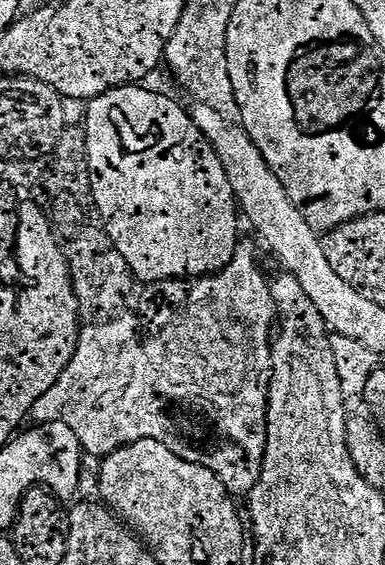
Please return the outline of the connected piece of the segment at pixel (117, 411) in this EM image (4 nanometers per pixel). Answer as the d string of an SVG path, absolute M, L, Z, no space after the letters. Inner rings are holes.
M240 246L234 251L232 262L227 268L222 269L217 274L211 274L199 279L198 284L189 289L186 297L185 308L181 313L182 320L178 320L170 329L159 331L155 340L142 340L138 337L138 332L130 324L125 324L118 318L110 318L105 322L90 322L79 331L74 346L74 354L70 357L70 363L66 365L62 376L68 376L68 388L66 384L60 386L60 382L66 382L61 376L50 387L47 394L62 394L70 392L70 396L92 396L92 398L122 398L120 404L110 404L110 406L98 406L92 408L92 412L108 412L108 450L114 452L117 448L123 448L126 444L135 444L137 440L155 440L161 444L166 444L172 454L176 454L182 460L187 460L193 464L199 464L206 458L206 444L208 444L208 418L214 424L214 444L216 444L216 434L220 430L218 424L218 414L216 408L210 404L216 404L222 408L226 420L224 424L224 434L234 434L236 440L242 442L246 448L248 460L252 470L246 470L244 474L252 476L254 470L262 470L262 459L266 453L266 406L270 399L270 346L271 341L266 340L266 319L272 316L272 299L268 287L268 280L262 277L262 272L258 269L258 260L254 257L254 252L246 246ZM180 394L186 396L204 396L204 400L188 398L188 426L192 420L202 420L202 438L204 438L204 448L198 452L188 444L182 436L172 436L172 428L162 428L162 420L158 416L158 410L162 406L160 400L156 398L180 398Z

